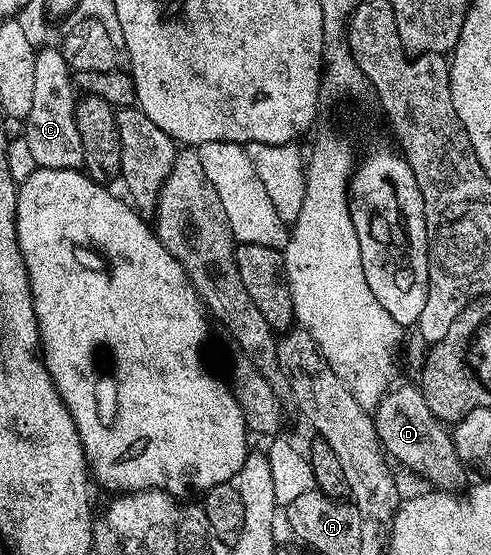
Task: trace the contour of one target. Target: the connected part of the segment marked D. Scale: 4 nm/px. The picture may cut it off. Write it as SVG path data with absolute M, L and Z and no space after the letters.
M397 386L387 391L372 414L385 453L393 461L398 460L412 468L439 491L456 492L463 489L469 483L468 470L455 448L453 435L432 412L419 387Z

